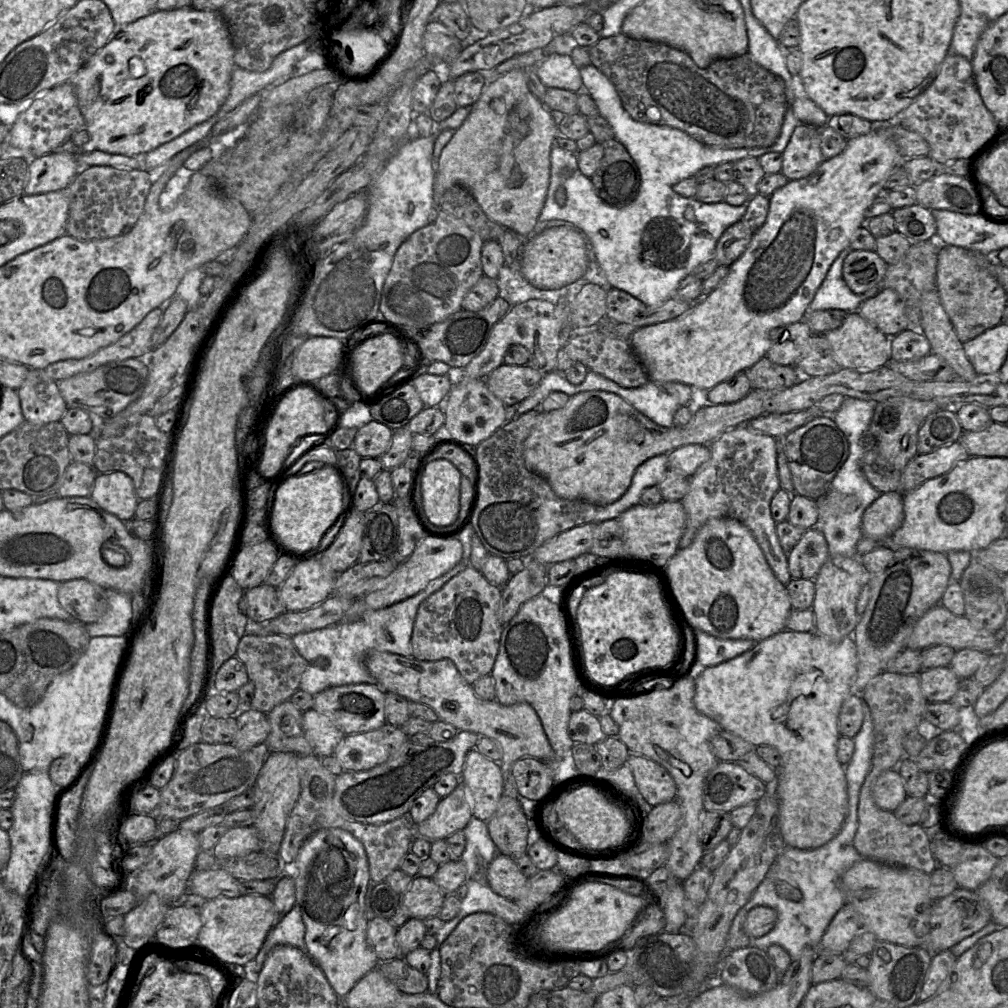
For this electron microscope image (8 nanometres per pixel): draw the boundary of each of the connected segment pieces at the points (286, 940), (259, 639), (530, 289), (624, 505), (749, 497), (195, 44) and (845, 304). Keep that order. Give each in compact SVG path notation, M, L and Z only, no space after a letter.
M295 904L269 932L252 963L246 965L249 967L248 976L245 979L248 979L252 983L257 983L265 960L277 946L290 945L299 949L305 949L305 932L306 927L302 919L301 909Z
M245 634L238 644L236 657L245 665L249 681L255 686L250 708L263 713L270 712L275 706L290 699L299 689L302 674L307 667L306 660L295 648L291 637L279 634Z
M504 264L496 279L499 297L509 303L511 307L528 300L539 299L557 305L561 299L569 299L572 303L583 284L570 284L560 289L541 290L532 286L521 274L519 269Z
M667 454L657 455L643 462L636 469L632 477L631 485L623 496L620 497L614 503L605 505L603 507L598 507L598 512L595 516L593 523L601 523L603 521L616 519L629 508L639 504L642 492L648 487L658 486L661 483L661 481L664 479L668 469L669 466L668 466Z
M740 425L721 434L710 445L711 457L690 477L689 491L682 499L687 527L679 549L690 546L700 528L714 518L733 518L748 527L779 581L787 585L792 576L787 553L777 536L770 504L780 489L777 470L777 439Z
M189 6L173 10L155 10L132 23L121 25L121 30L118 33L112 33L106 45L78 70L70 82L74 85L79 108L85 121L85 129L90 134L95 148L109 154L134 157L140 153L148 153L156 149L214 116L229 96L233 69L234 47L221 12L197 10Z
M850 248L844 249L833 262L809 305L809 311L829 309L840 309L846 312L858 311L864 301L881 292L882 285L876 285L864 294L855 294L848 287L843 279L842 267L851 251Z

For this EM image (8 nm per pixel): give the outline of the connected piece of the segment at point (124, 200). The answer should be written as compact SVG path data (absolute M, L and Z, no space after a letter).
M93 166L80 171L64 191L68 199L66 234L77 240L90 241L121 235L121 230L134 225L143 212L151 182L147 171Z

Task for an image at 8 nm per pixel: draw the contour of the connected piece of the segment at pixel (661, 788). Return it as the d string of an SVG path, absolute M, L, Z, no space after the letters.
M631 753L626 763L632 770L641 794L640 800L647 808L676 799L677 785L662 765L644 756Z

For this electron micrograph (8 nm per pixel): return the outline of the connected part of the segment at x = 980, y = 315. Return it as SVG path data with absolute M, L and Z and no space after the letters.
M941 245L937 264L937 289L942 306L962 343L1002 322L1006 291L995 276L994 255L954 245Z

